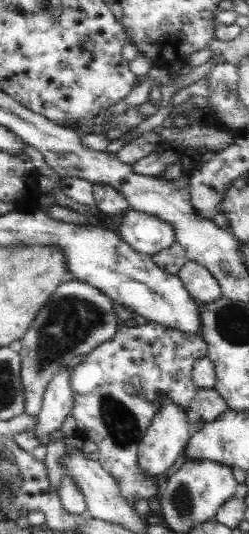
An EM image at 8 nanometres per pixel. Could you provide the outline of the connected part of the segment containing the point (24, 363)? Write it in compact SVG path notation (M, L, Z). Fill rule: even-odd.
M68 277L60 280L20 340L21 382L27 397L25 414L37 416L47 384L59 366L76 366L73 358L86 356L115 334L119 317L114 305L100 290L87 283Z

